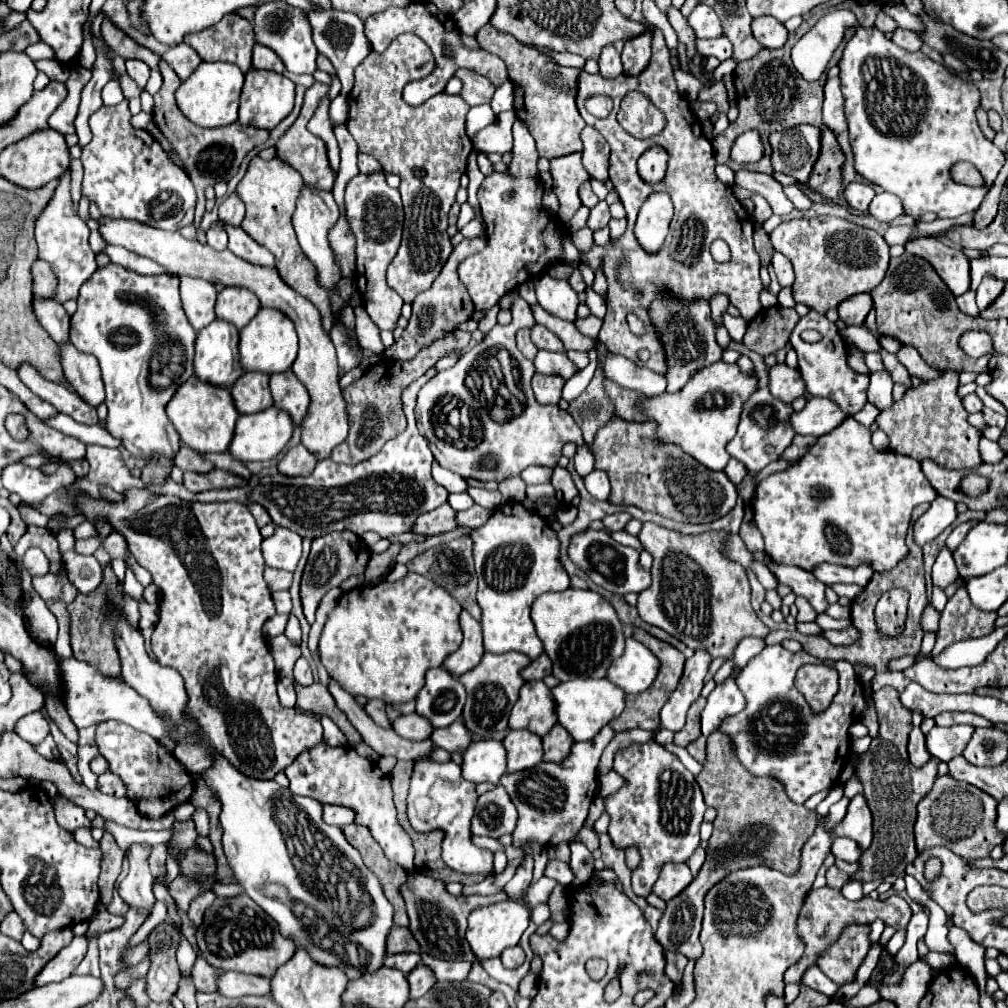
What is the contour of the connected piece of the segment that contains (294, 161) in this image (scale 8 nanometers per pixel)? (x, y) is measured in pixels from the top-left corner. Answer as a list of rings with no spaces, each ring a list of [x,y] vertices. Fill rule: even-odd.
[[[315,82],[307,92],[305,92],[305,102],[303,102],[303,108],[301,108],[301,114],[299,118],[295,120],[295,124],[279,138],[277,142],[277,152],[279,152],[279,158],[287,160],[287,164],[291,164],[301,176],[303,180],[309,184],[309,186],[317,186],[317,188],[323,188],[323,190],[331,190],[333,188],[333,182],[335,182],[335,172],[331,170],[329,166],[329,160],[327,160],[327,148],[325,148],[325,142],[311,134],[307,130],[307,122],[311,120],[311,116],[315,114],[317,106],[321,104],[321,100],[327,96],[329,92],[329,86],[321,84],[321,82]]]

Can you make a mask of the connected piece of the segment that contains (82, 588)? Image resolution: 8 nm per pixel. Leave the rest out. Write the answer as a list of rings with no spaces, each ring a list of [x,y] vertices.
[[[61,530],[57,534],[59,550],[63,556],[65,572],[69,582],[81,592],[89,594],[103,582],[103,570],[93,556],[83,556],[75,552],[75,538],[71,530]]]

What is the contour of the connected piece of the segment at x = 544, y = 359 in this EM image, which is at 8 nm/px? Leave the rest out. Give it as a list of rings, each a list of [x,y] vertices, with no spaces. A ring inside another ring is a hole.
[[[539,350],[533,364],[535,364],[535,372],[539,372],[539,374],[557,374],[565,380],[571,378],[577,372],[575,364],[567,358],[565,352]]]

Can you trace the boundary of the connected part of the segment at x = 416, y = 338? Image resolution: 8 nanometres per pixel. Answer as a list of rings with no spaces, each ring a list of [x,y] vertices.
[[[483,236],[483,238],[465,238],[459,246],[455,246],[455,250],[451,252],[447,264],[443,266],[443,270],[439,272],[439,276],[431,284],[431,288],[425,290],[425,292],[421,292],[413,300],[413,314],[409,318],[409,326],[405,328],[403,336],[399,340],[395,340],[395,344],[391,348],[385,350],[387,358],[393,358],[393,360],[411,360],[411,356],[417,356],[417,352],[423,350],[427,344],[431,344],[439,336],[445,336],[445,334],[457,330],[457,326],[461,322],[465,322],[465,320],[471,318],[473,304],[471,304],[471,298],[467,296],[467,290],[463,288],[463,284],[461,284],[461,280],[457,276],[457,266],[467,256],[483,250],[485,244],[487,244],[487,240]]]

